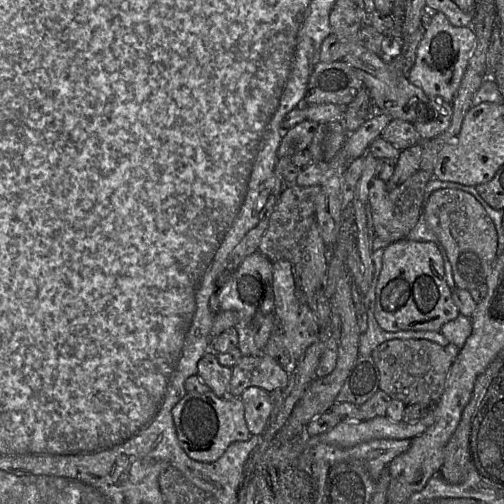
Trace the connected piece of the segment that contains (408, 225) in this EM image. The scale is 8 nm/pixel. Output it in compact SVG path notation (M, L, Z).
M418 170L411 175L405 182L394 189L390 189L388 184L379 177L376 177L370 187L369 201L372 208L375 236L387 242L394 242L407 237L409 232L417 224L423 210L424 190L429 180L433 178L431 173Z

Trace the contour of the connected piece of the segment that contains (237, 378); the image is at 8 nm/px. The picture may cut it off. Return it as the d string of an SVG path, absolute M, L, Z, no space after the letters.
M264 352L253 356L243 356L232 367L228 395L241 397L249 387L260 387L269 393L274 393L286 388L289 378L289 370Z

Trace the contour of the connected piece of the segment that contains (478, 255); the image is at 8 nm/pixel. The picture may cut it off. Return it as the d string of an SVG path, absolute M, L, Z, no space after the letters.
M444 188L431 193L424 208L425 223L440 240L451 263L457 288L471 290L486 283L497 258L498 235L495 225L483 206L470 193L460 189Z

